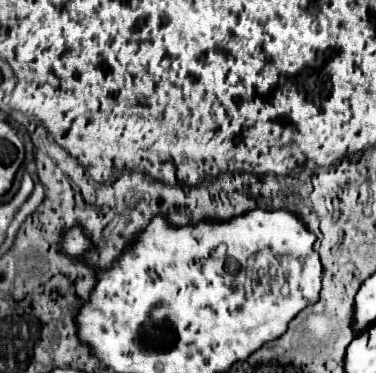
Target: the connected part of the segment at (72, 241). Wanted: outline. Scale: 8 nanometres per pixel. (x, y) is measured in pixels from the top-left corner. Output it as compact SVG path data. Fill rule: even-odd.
M78 227L76 229L70 229L70 233L66 233L64 249L70 255L82 255L88 249L88 241L86 241L86 237L82 237L82 233L80 233Z

